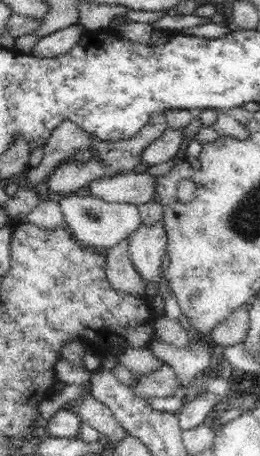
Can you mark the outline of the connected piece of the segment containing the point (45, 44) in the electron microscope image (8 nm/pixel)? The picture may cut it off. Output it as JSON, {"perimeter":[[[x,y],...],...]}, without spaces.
{"perimeter":[[[77,23],[76,25],[60,29],[51,35],[39,37],[33,43],[29,54],[41,59],[63,55],[67,49],[71,49],[75,45],[84,30],[83,26]]]}

